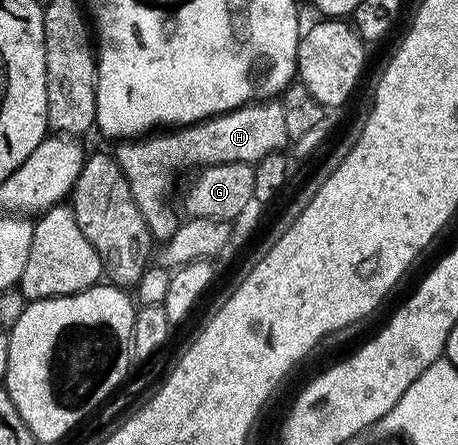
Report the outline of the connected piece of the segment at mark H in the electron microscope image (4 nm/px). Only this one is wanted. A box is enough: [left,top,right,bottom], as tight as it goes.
[114,98,289,241]

